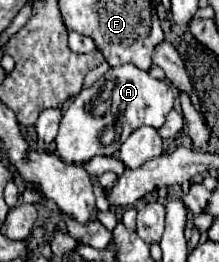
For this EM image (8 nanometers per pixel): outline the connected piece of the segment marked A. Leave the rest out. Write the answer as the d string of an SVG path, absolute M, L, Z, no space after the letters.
M133 64L115 66L93 86L83 88L63 112L59 134L55 138L57 152L69 164L83 164L93 156L113 156L133 130L141 126L161 128L173 104L175 96L169 84L151 78L145 70L139 70Z

